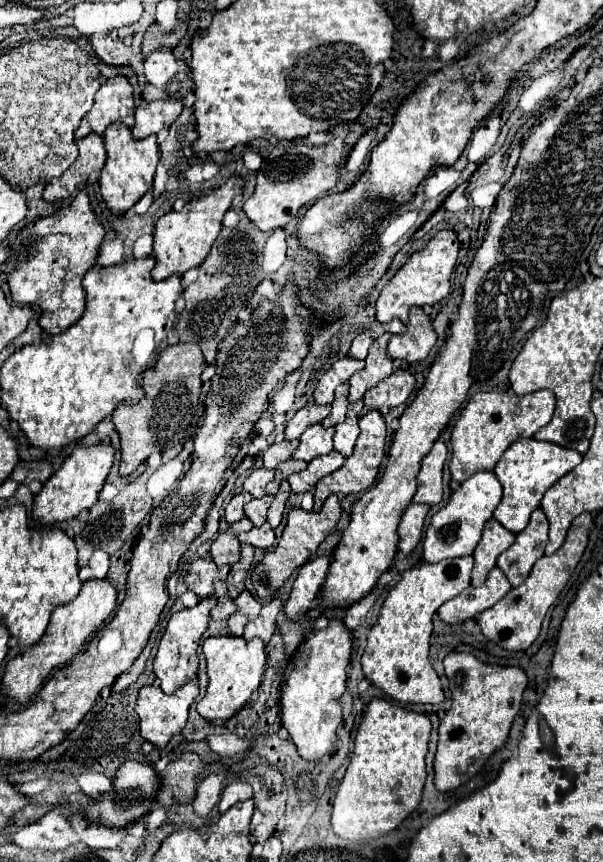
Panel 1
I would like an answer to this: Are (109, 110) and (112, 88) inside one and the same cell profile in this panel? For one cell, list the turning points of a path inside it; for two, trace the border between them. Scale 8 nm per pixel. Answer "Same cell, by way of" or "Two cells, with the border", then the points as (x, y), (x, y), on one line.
Same cell, by way of (107, 104)

